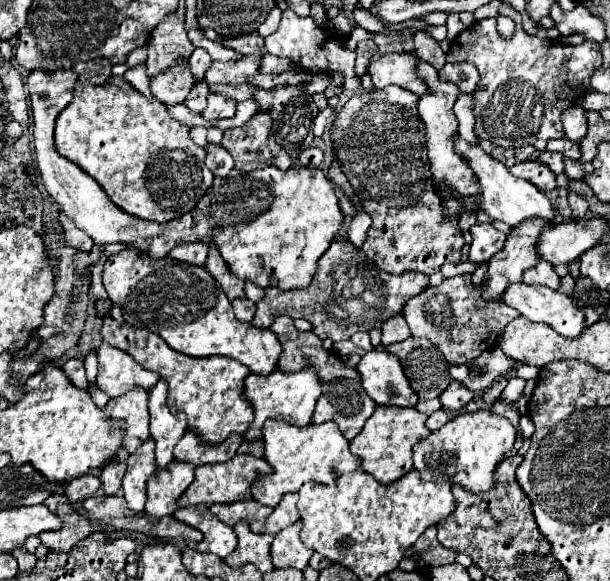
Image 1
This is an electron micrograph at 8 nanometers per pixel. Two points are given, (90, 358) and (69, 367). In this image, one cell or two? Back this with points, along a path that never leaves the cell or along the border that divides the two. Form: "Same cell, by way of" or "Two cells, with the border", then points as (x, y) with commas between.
Two cells, with the border (83, 361), (86, 369), (86, 376), (90, 384)

